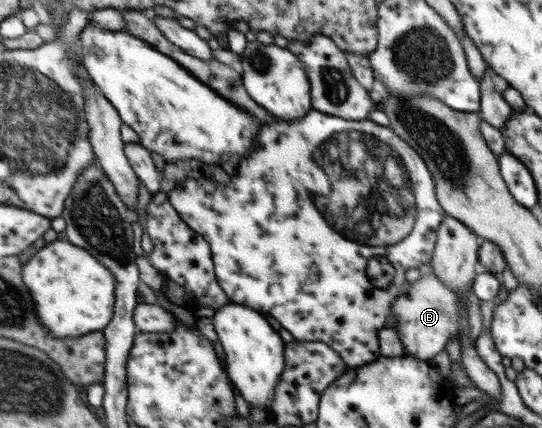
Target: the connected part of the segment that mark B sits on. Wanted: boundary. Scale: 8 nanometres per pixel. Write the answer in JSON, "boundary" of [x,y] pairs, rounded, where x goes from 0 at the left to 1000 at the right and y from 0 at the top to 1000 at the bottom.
{"boundary":[[[793,614],[775,619],[779,650],[753,668],[753,685],[731,696],[723,710],[723,736],[731,750],[731,773],[742,806],[744,832],[797,846],[804,827],[825,815],[830,792],[845,792],[851,769],[849,701],[838,678],[830,678],[808,643],[801,640]]]}

